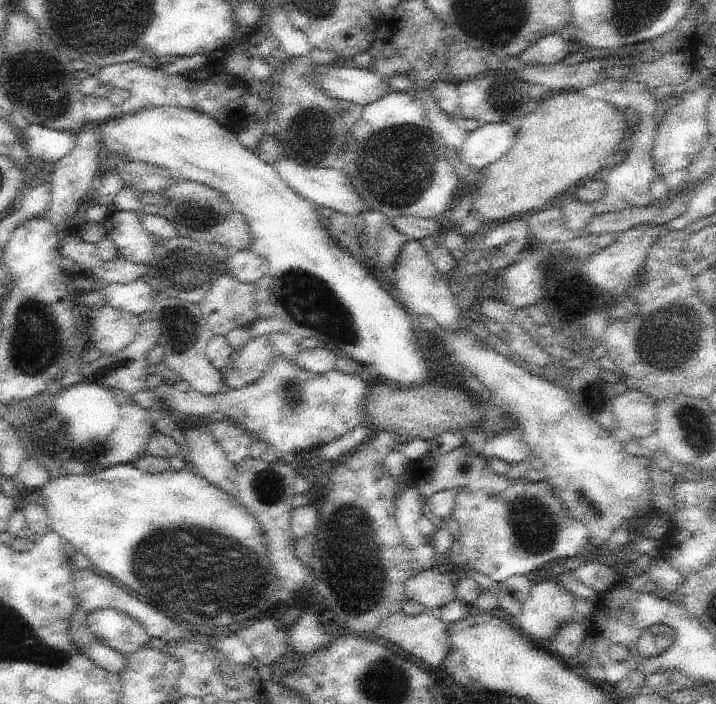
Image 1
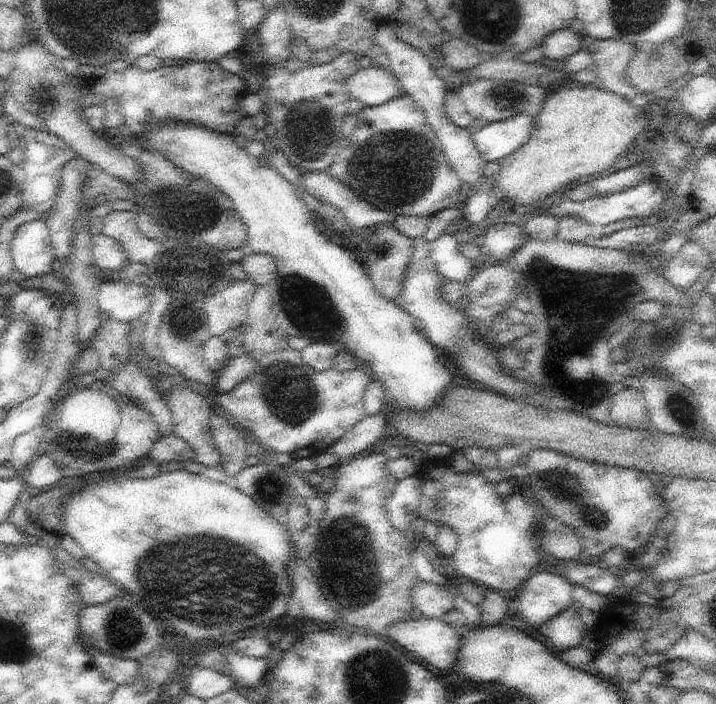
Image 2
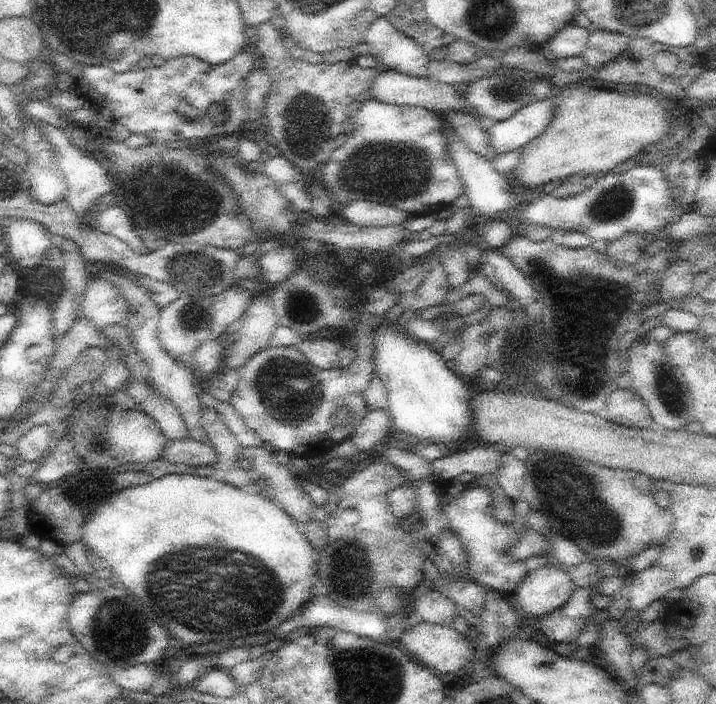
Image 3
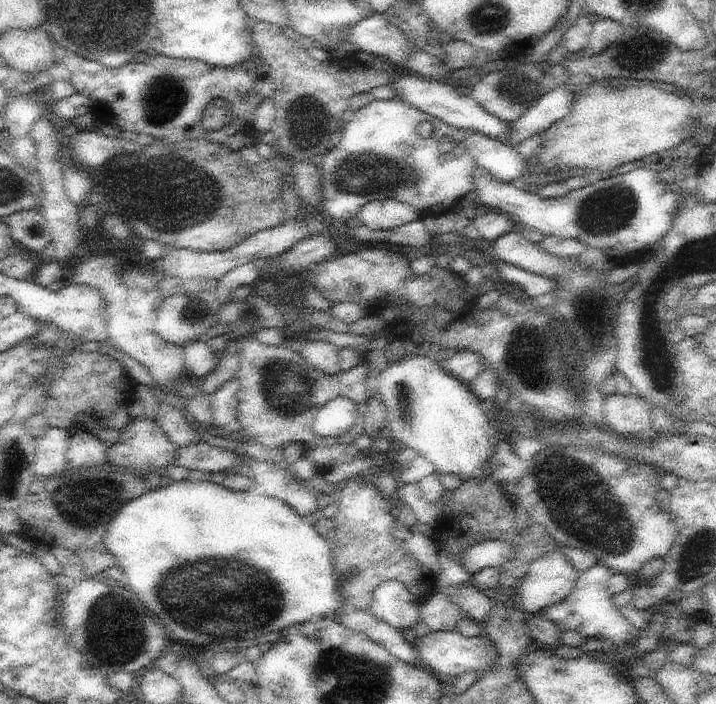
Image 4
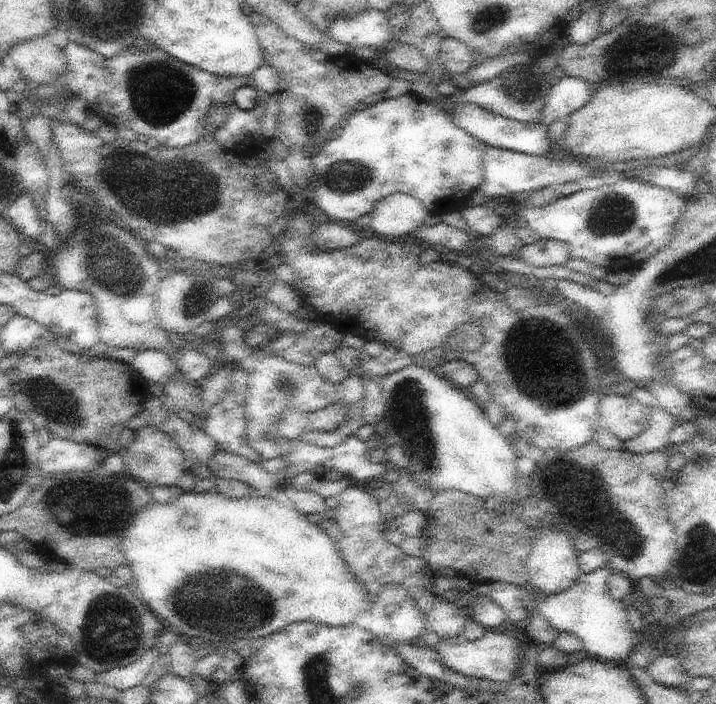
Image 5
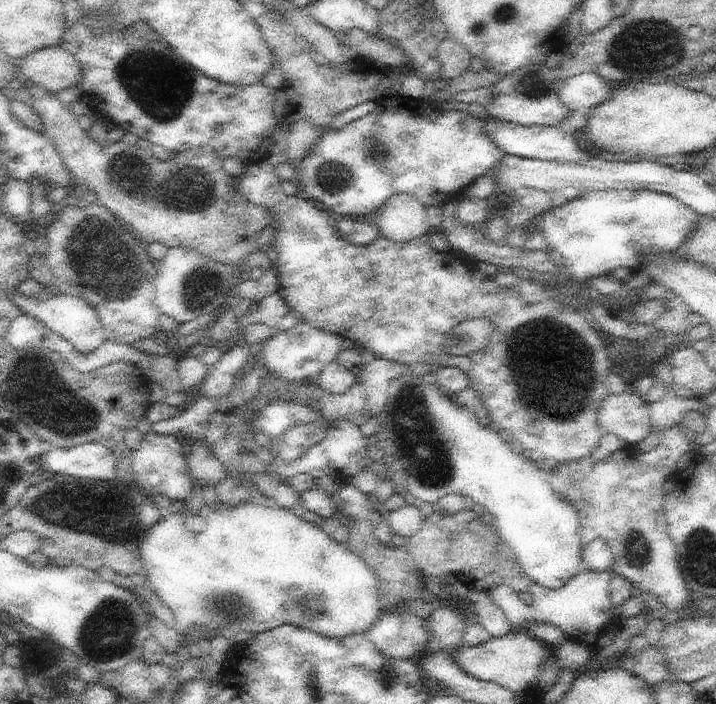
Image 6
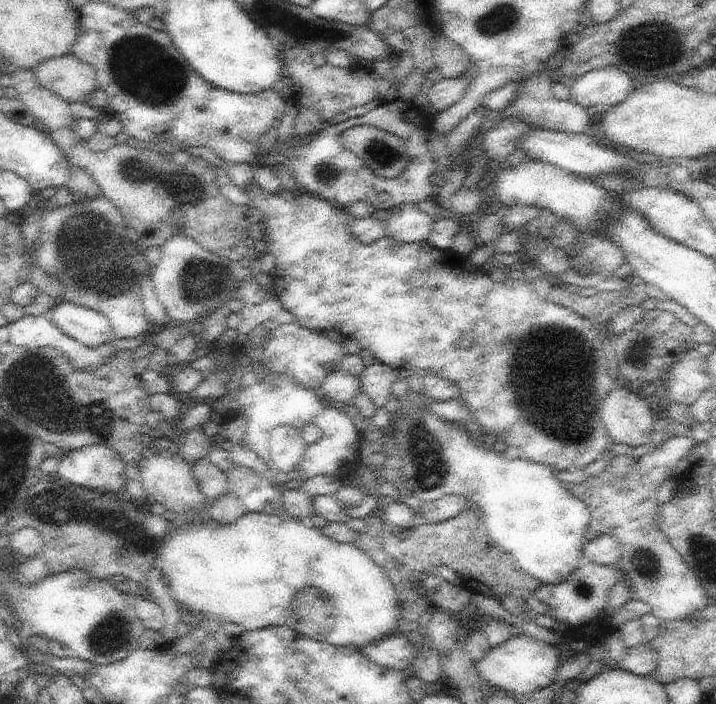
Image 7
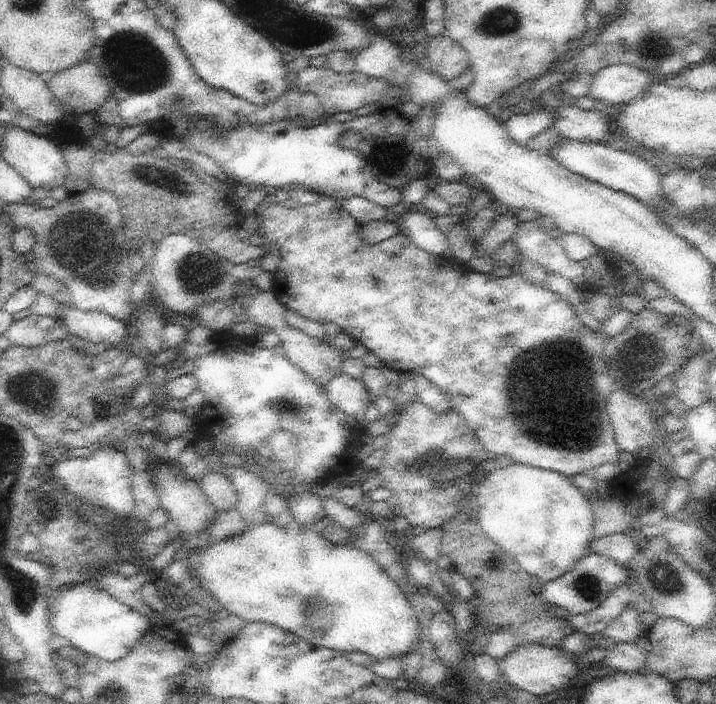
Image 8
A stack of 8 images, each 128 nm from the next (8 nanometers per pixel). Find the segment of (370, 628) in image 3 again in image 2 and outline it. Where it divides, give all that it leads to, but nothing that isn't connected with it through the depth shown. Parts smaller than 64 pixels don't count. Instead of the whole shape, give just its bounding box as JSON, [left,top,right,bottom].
[287,556,338,627]

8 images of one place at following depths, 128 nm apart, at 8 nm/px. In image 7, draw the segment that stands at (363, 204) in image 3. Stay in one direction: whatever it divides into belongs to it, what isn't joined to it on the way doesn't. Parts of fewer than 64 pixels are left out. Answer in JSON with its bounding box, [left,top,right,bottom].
[387,203,436,243]

